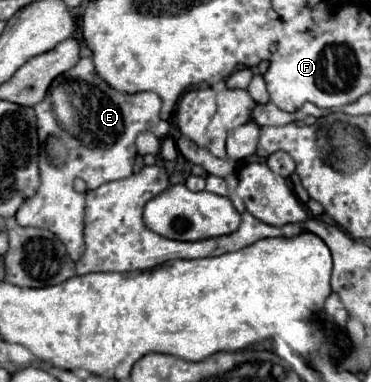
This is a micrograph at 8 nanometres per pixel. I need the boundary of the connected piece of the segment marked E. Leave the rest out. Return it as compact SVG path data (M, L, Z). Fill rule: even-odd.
M84 57L72 67L70 71L62 73L58 79L54 79L52 89L46 93L46 97L34 107L36 121L38 121L38 141L42 145L42 153L38 155L38 167L40 167L40 189L34 197L28 197L24 205L16 213L16 221L22 227L38 227L48 229L60 237L60 241L66 247L66 253L72 261L78 261L84 253L84 241L82 241L82 229L84 229L84 193L74 191L74 179L82 177L88 185L88 189L96 189L108 181L118 181L133 174L134 161L136 159L136 147L134 139L142 131L152 131L162 140L168 136L170 123L160 119L160 107L162 99L156 93L118 93L110 89L94 71L92 59Z

